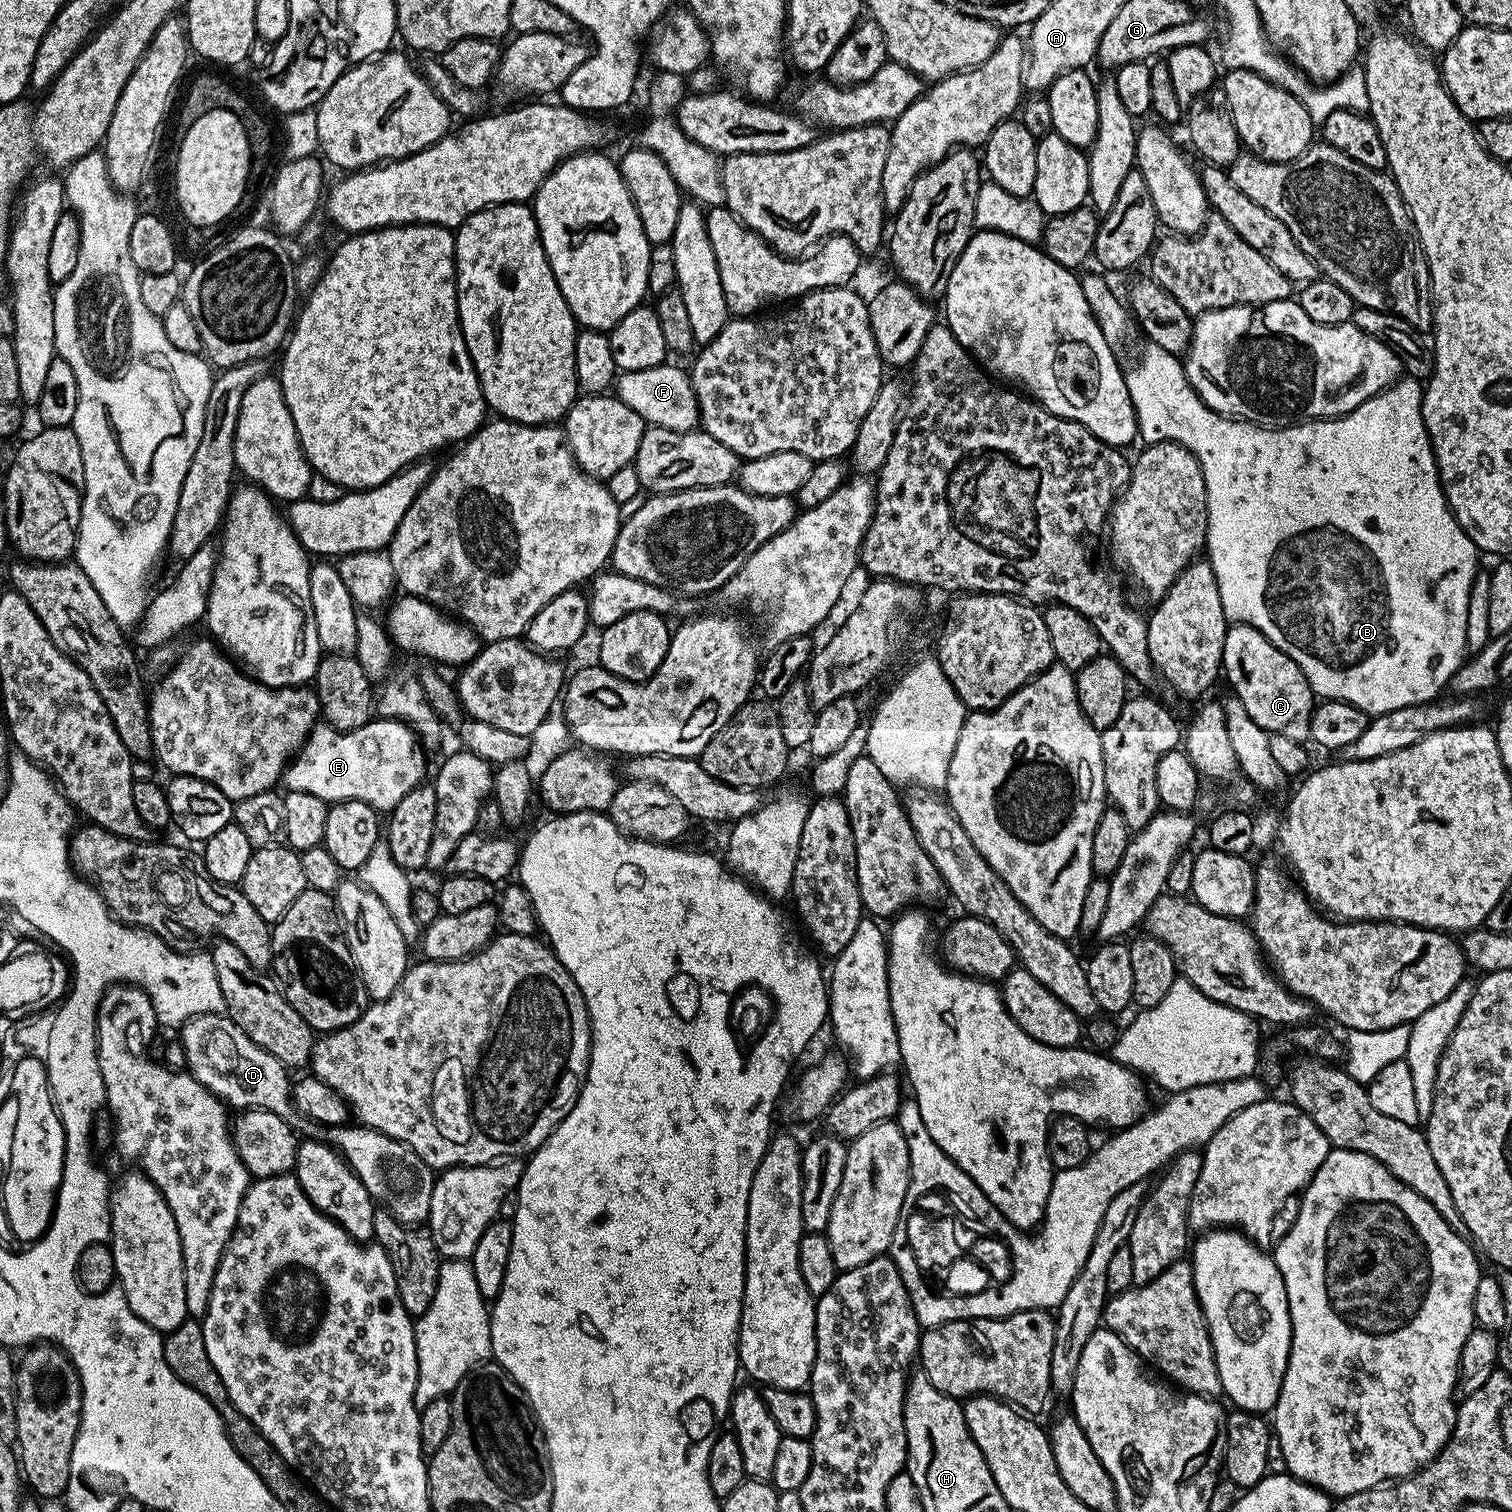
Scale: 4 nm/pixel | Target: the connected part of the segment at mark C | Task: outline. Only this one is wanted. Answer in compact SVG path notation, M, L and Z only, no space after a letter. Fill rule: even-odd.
M1232 624L1224 639L1223 675L1228 675L1231 691L1246 706L1246 714L1269 734L1286 734L1301 742L1311 737L1310 722L1314 693L1302 670L1285 652L1278 650L1256 628Z

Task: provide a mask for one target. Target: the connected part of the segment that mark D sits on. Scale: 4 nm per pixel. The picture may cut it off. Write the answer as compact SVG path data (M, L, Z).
M219 1011L195 1016L179 1029L178 1043L184 1047L184 1062L187 1071L206 1090L214 1093L219 1100L232 1110L261 1108L278 1114L278 1118L292 1122L298 1113L292 1104L293 1081L288 1080L289 1069L274 1054L262 1050L231 1020Z

